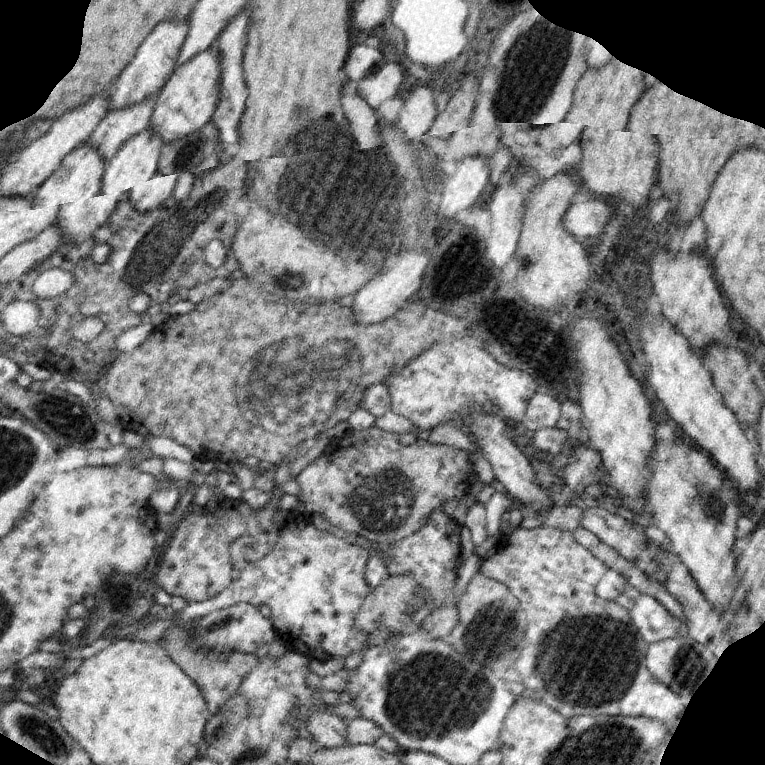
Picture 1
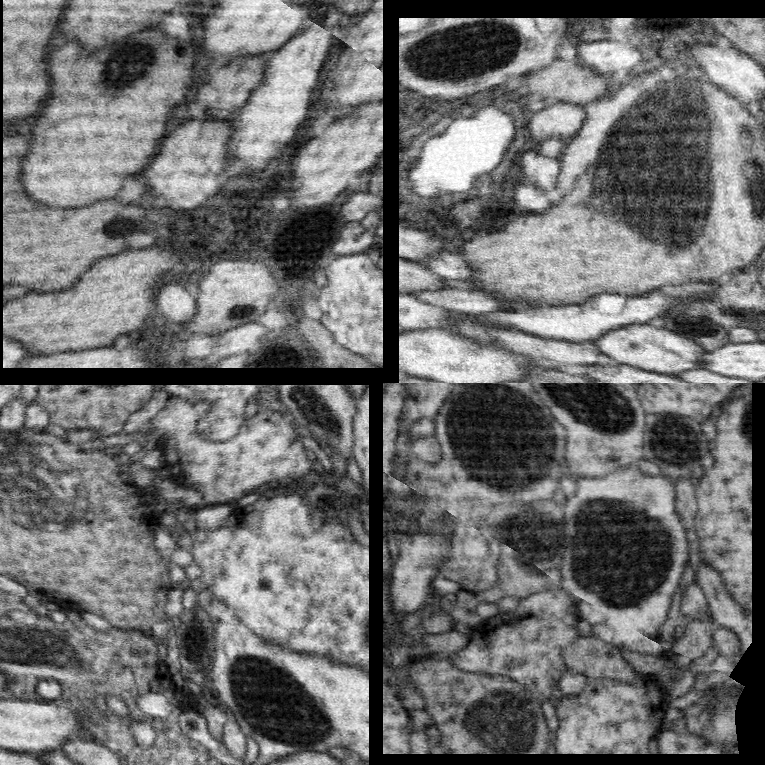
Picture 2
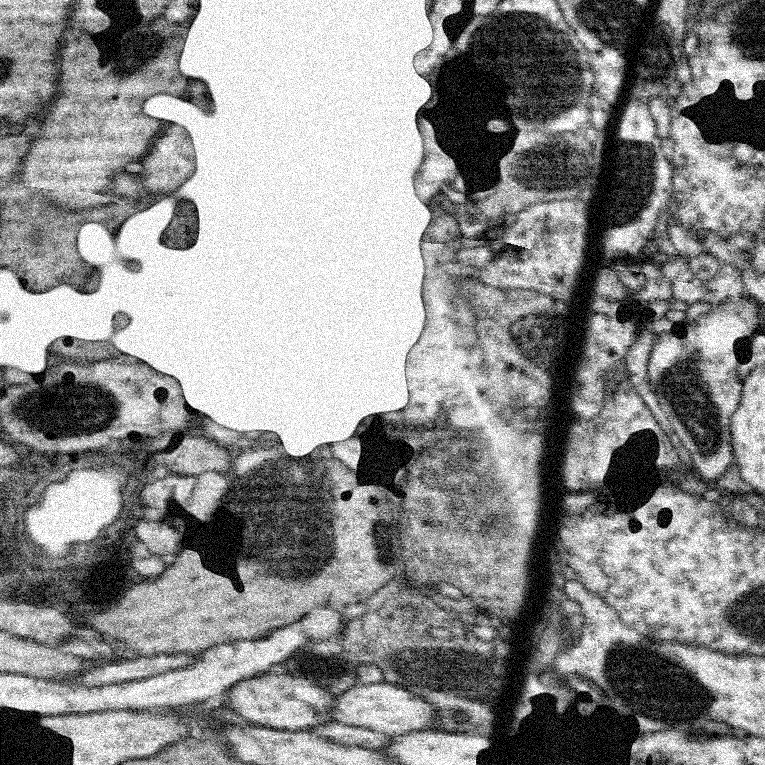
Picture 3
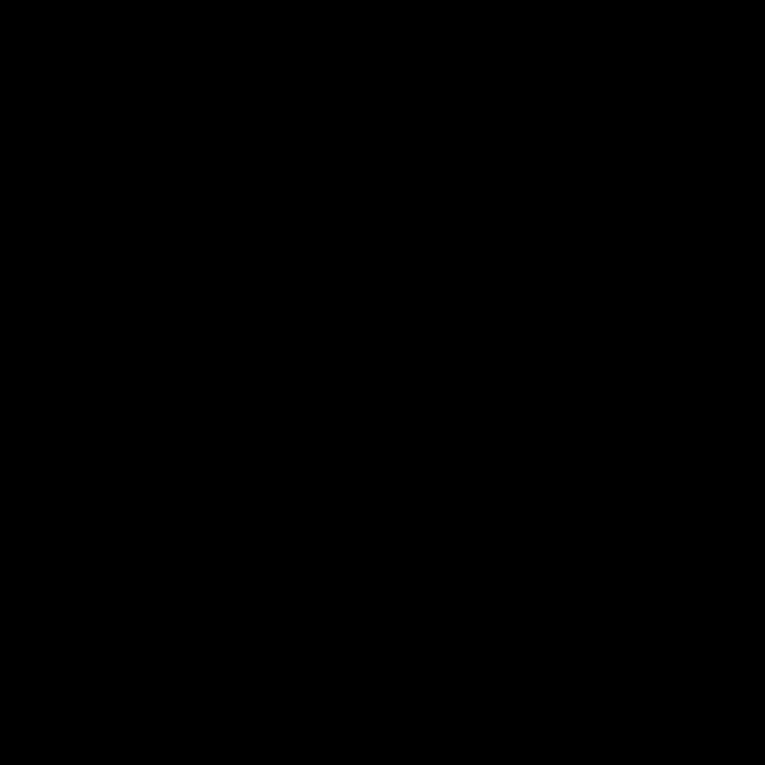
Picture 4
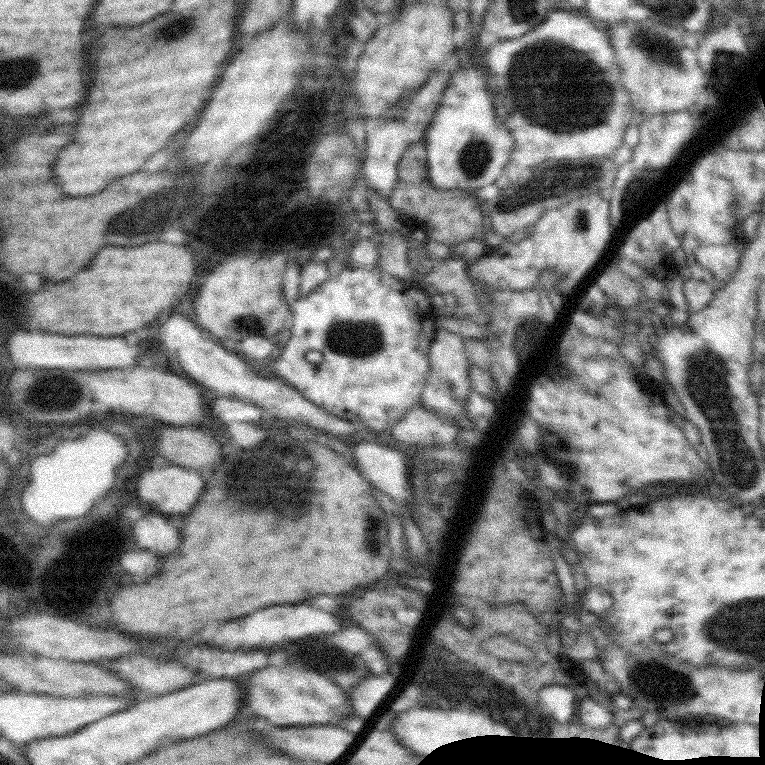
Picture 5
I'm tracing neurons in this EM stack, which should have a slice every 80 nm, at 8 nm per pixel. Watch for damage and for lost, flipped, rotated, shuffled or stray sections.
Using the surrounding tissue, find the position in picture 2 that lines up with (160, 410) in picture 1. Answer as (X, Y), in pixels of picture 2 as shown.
(136, 573)

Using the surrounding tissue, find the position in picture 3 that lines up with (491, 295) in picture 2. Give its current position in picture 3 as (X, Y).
(108, 670)

